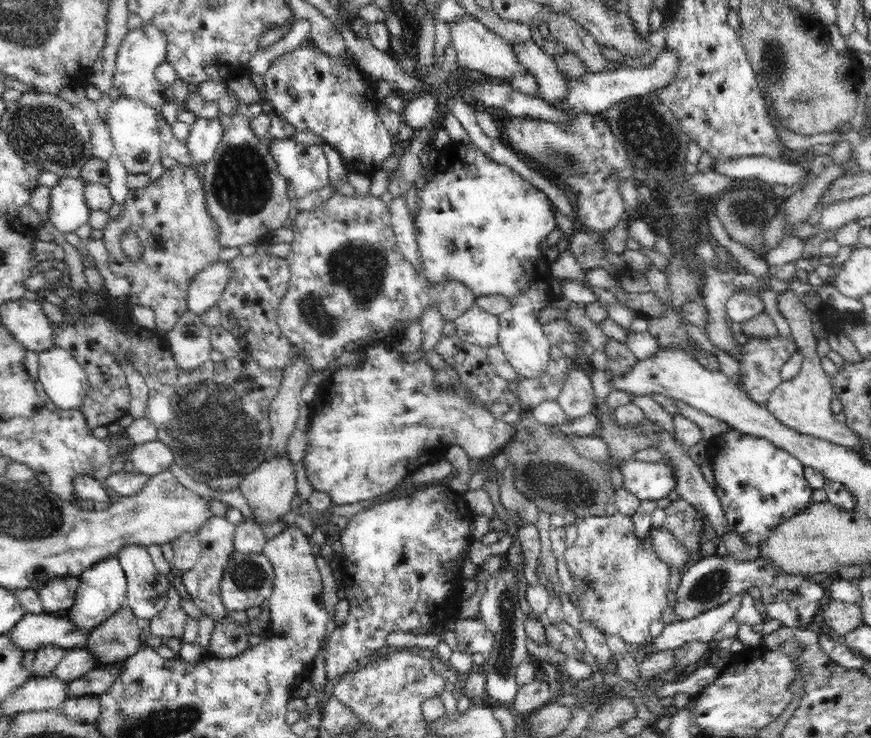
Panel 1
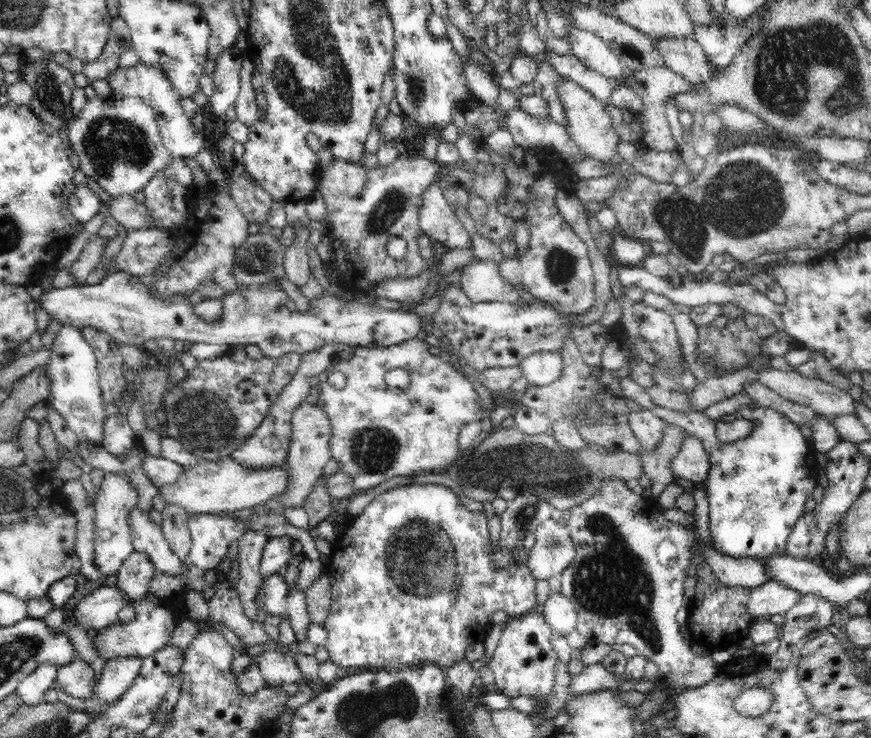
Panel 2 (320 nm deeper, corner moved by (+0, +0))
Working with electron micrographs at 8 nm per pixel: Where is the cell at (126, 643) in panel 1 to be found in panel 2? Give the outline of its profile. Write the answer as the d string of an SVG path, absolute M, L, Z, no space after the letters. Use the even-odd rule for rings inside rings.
M134 550L123 560L113 583L124 593L127 604L134 606L148 592L155 573L154 563L148 555Z

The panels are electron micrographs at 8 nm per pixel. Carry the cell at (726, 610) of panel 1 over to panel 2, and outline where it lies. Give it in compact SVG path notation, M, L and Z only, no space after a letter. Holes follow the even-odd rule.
M770 580L760 584L758 588L750 589L748 596L748 611L753 618L784 615L798 602L800 593L784 583Z

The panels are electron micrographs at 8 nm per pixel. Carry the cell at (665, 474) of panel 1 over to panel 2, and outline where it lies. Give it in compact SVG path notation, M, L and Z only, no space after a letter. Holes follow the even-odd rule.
M686 434L678 454L672 460L670 470L675 480L687 480L695 484L704 484L712 464L699 438Z

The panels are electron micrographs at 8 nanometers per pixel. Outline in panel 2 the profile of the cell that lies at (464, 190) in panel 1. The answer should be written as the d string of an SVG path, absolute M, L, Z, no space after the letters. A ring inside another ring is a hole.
M542 351L528 356L520 365L529 385L548 387L563 374L563 359L555 351Z

